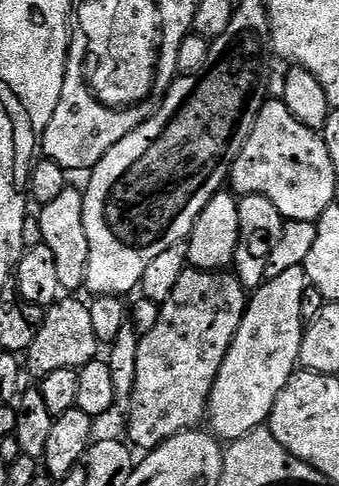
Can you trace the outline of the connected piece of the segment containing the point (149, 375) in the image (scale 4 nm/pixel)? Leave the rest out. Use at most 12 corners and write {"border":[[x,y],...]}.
{"border":[[183,269],[139,341],[132,445],[204,423],[248,289]]}

